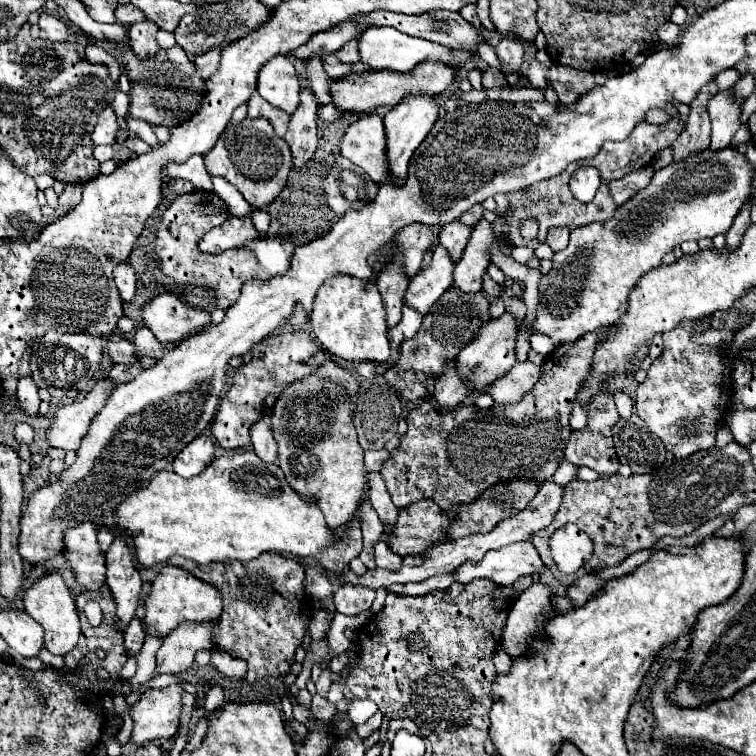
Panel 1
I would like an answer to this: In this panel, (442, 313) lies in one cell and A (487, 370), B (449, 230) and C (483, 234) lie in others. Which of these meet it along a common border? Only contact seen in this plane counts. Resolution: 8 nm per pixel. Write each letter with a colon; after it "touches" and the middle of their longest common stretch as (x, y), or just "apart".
A: touches (473, 338)
B: apart
C: touches (466, 291)

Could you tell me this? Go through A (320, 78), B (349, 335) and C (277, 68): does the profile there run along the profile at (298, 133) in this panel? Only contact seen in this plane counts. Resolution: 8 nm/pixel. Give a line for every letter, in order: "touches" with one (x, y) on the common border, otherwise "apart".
A: touches (314, 95)
B: apart
C: touches (298, 102)

